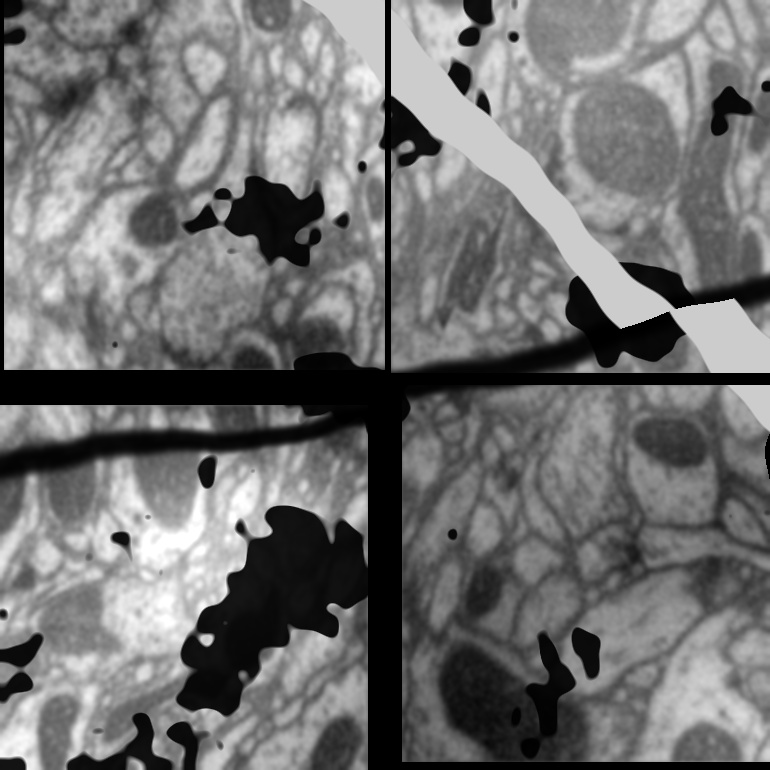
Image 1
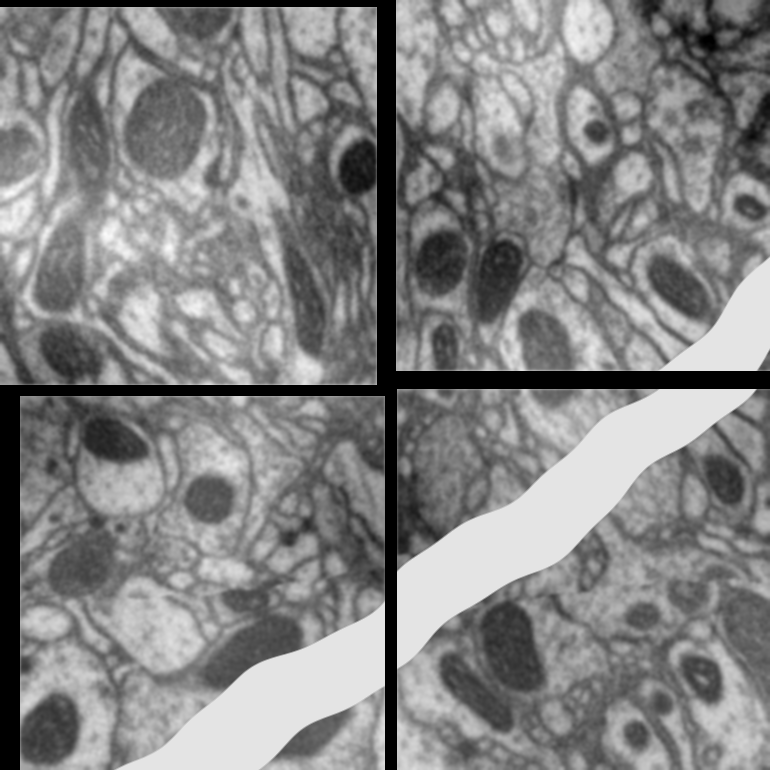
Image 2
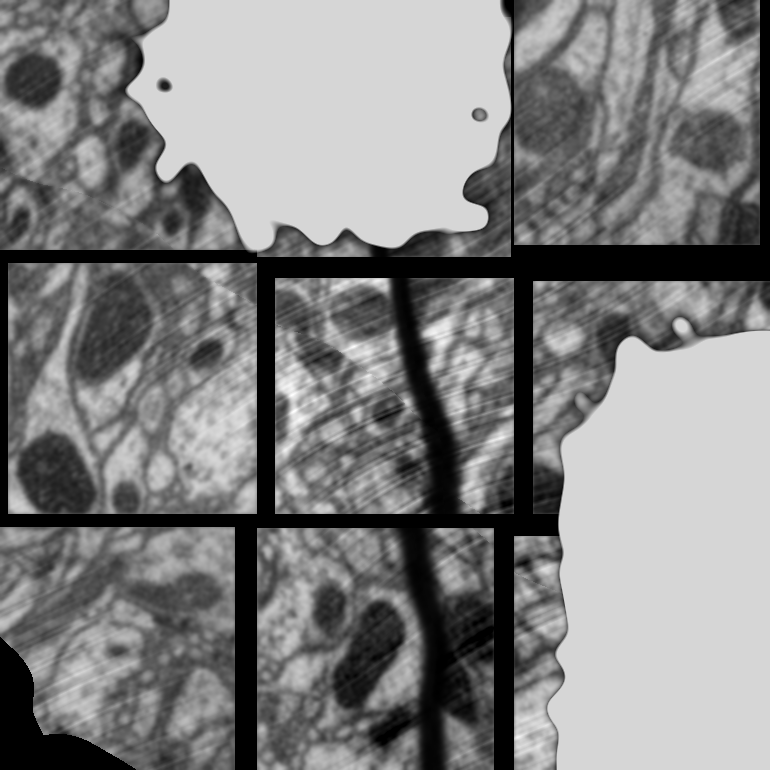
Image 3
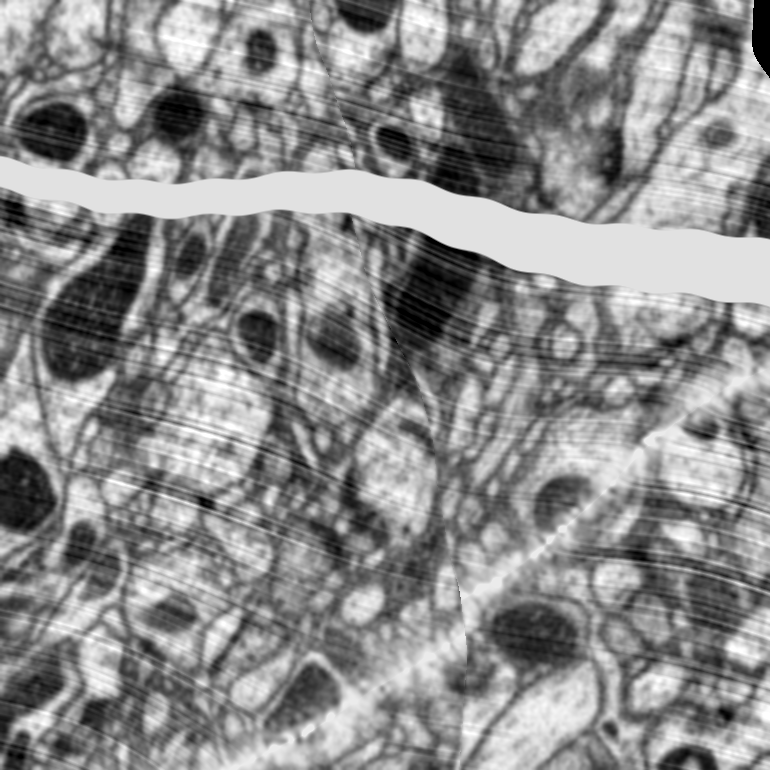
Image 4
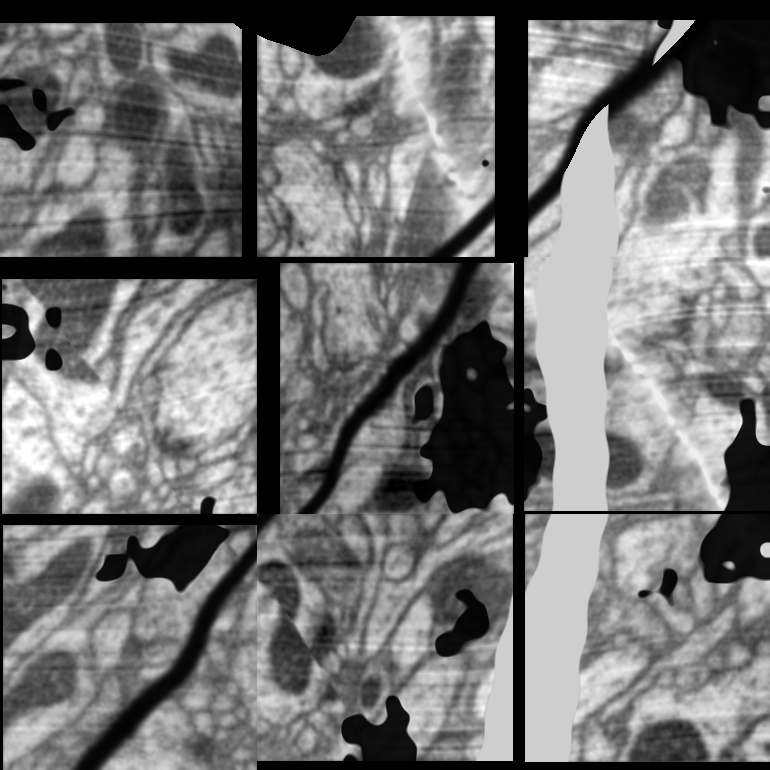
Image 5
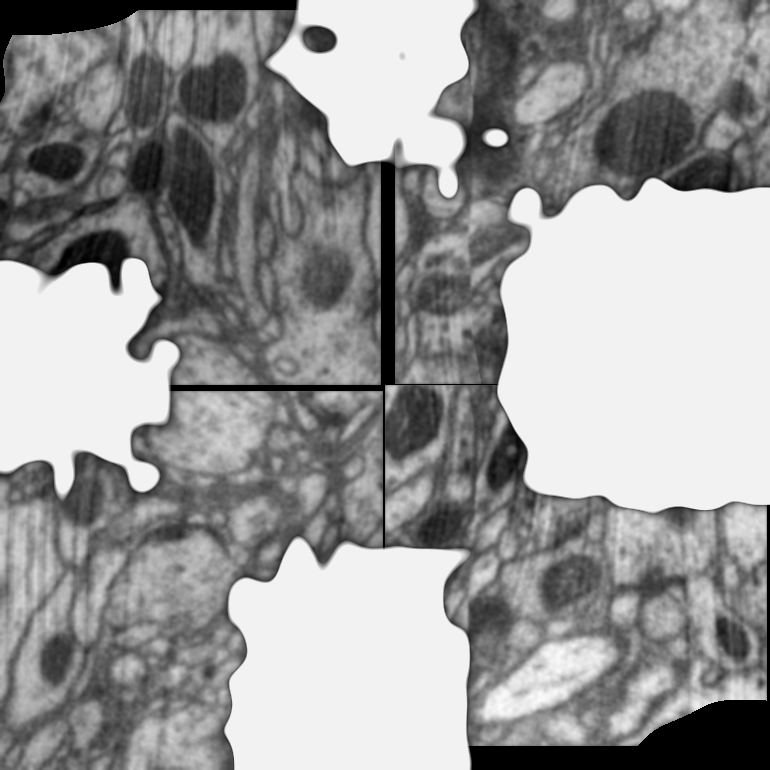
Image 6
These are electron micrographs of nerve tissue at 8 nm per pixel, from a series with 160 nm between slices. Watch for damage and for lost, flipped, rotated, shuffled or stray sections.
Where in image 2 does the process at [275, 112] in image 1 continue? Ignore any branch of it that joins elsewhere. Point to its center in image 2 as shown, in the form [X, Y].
[499, 133]

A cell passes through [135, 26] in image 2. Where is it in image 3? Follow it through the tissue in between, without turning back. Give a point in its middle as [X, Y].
[548, 28]

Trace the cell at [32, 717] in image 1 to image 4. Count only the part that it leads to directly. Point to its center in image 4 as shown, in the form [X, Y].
[99, 656]

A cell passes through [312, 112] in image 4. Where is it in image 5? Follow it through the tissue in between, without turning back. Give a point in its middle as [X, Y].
[271, 72]

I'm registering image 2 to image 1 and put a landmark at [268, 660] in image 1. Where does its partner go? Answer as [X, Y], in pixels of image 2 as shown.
[501, 689]

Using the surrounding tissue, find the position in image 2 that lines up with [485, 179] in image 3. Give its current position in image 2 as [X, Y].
[234, 139]

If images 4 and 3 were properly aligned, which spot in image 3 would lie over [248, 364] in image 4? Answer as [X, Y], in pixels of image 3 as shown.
[308, 354]

